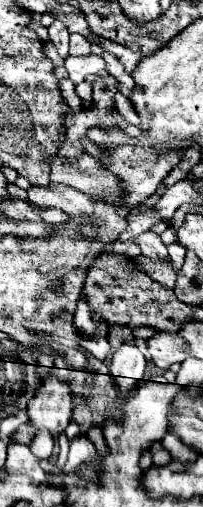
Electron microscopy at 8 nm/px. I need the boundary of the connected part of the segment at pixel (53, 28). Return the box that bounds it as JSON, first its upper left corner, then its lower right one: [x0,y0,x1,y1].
[47,22,69,58]

